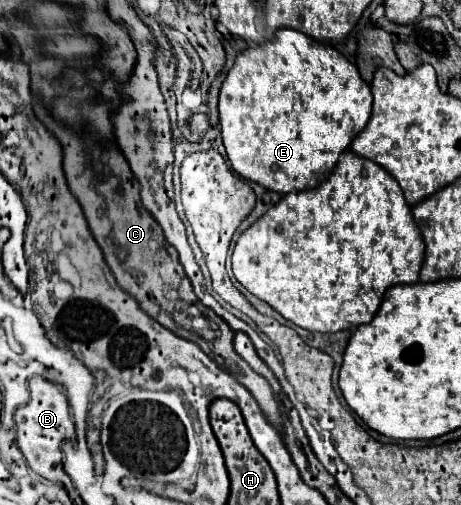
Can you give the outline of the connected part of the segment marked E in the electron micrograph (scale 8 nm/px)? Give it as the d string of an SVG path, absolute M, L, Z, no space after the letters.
M282 28L274 40L238 54L222 84L218 106L222 138L232 168L242 178L282 194L316 188L328 180L340 154L348 150L358 132L368 124L370 108L370 86L362 80L358 68L330 44L316 42L292 28Z

